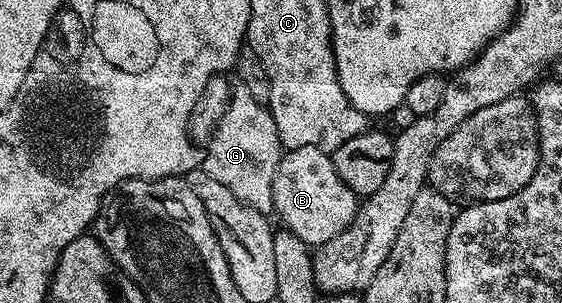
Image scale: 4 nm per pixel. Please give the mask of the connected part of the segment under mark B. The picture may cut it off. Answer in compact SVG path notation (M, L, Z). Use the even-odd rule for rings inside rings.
M303 146L287 151L280 159L272 185L272 208L275 217L284 221L283 229L315 248L334 240L356 219L358 195L338 176L329 151Z

